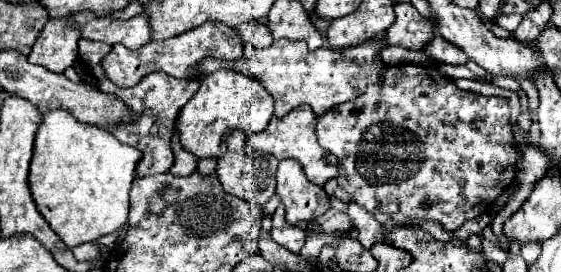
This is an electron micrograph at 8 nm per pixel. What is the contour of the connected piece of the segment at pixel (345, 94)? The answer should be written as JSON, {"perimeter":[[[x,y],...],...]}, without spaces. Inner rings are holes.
{"perimeter":[[[288,39],[274,41],[266,49],[248,49],[244,55],[236,61],[220,61],[220,59],[204,59],[200,61],[200,67],[196,71],[196,77],[214,73],[216,69],[230,69],[242,75],[248,75],[252,79],[258,79],[260,85],[274,97],[276,103],[276,117],[284,117],[292,109],[300,105],[310,105],[316,115],[326,113],[328,109],[360,97],[364,93],[366,85],[382,81],[380,69],[380,49],[384,47],[384,41],[368,41],[364,45],[356,45],[352,49],[330,49],[330,47],[318,47],[314,51],[308,51],[304,43],[294,43]]]}

